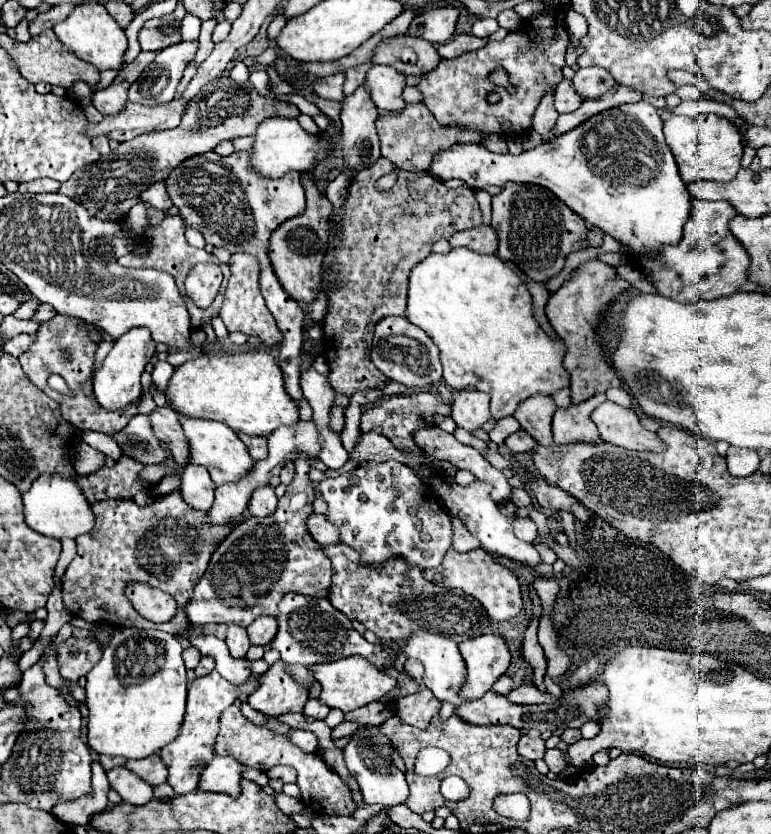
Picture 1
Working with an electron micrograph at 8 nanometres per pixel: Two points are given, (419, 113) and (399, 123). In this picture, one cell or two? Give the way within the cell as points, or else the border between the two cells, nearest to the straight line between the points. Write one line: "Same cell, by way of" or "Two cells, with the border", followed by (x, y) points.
Same cell, by way of (407, 112)

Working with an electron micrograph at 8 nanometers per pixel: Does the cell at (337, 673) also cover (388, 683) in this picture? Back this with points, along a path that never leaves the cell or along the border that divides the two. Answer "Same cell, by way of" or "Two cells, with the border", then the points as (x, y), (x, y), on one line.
Same cell, by way of (363, 669)

